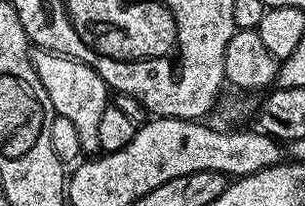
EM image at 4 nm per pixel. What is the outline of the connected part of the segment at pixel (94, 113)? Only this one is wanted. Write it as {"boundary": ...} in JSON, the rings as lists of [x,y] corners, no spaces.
{"boundary":[[[40,53],[35,56],[36,72],[52,102],[56,115],[65,115],[80,134],[81,140],[95,140],[98,133],[98,121],[102,121],[104,112],[110,106],[110,88],[104,78],[92,67],[72,59],[68,55]]]}

